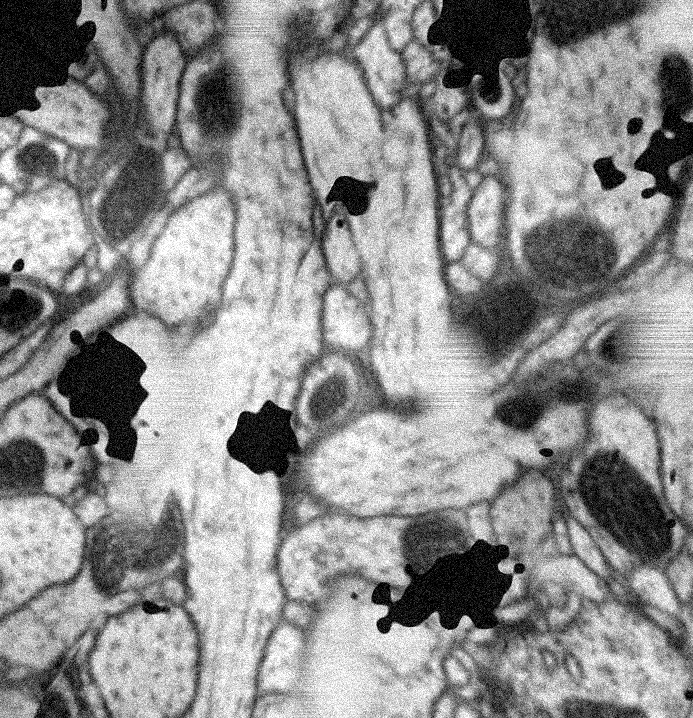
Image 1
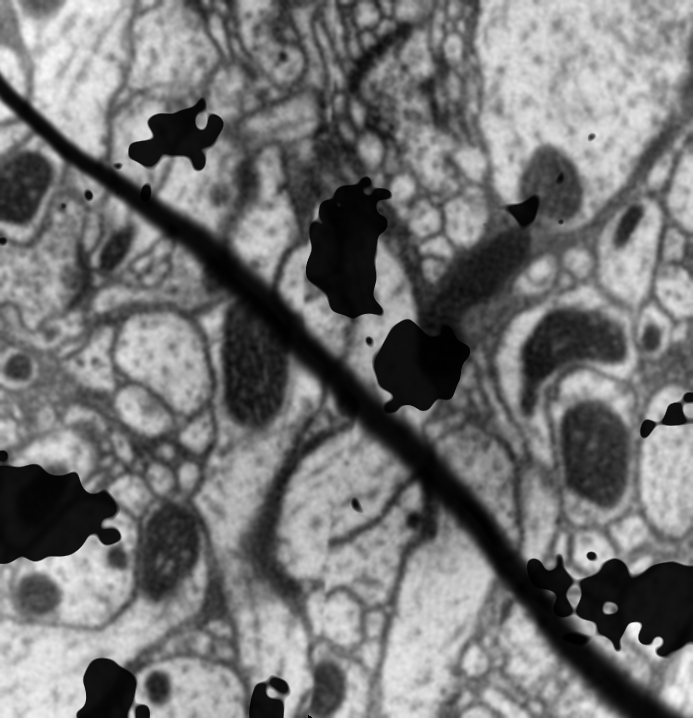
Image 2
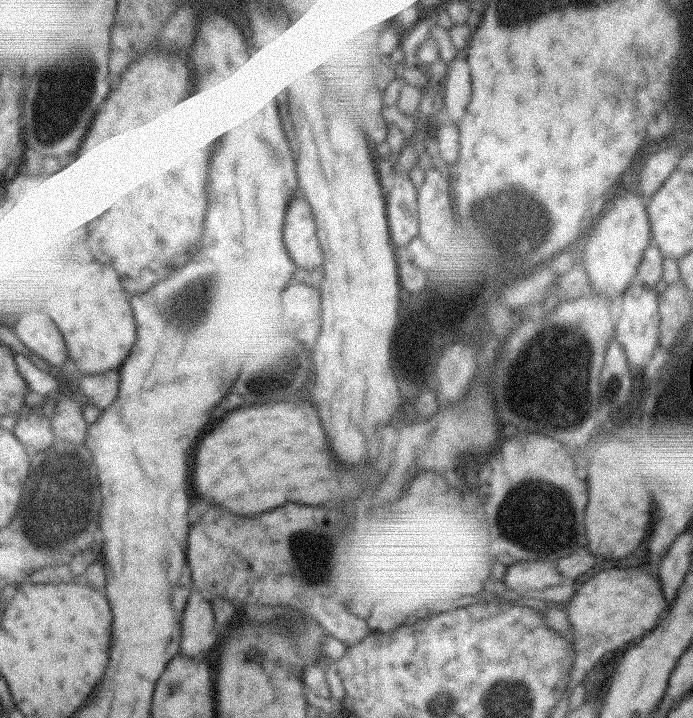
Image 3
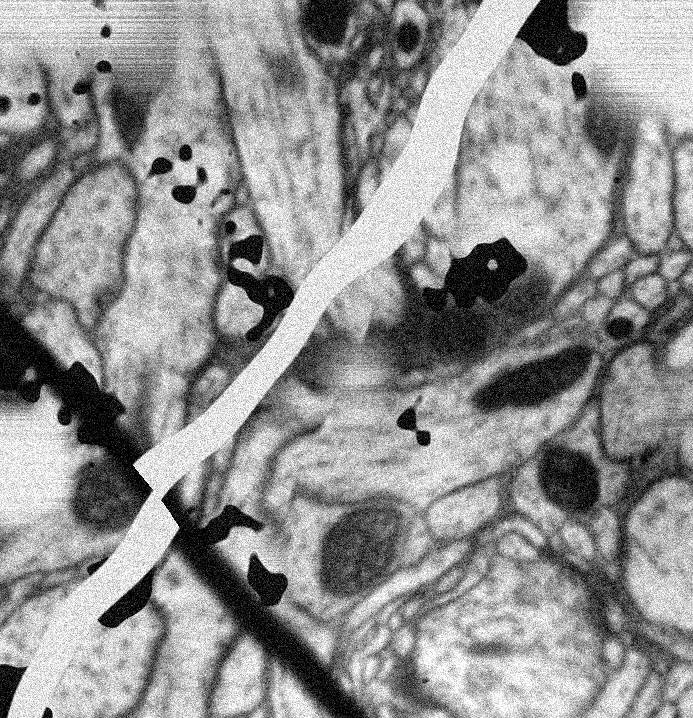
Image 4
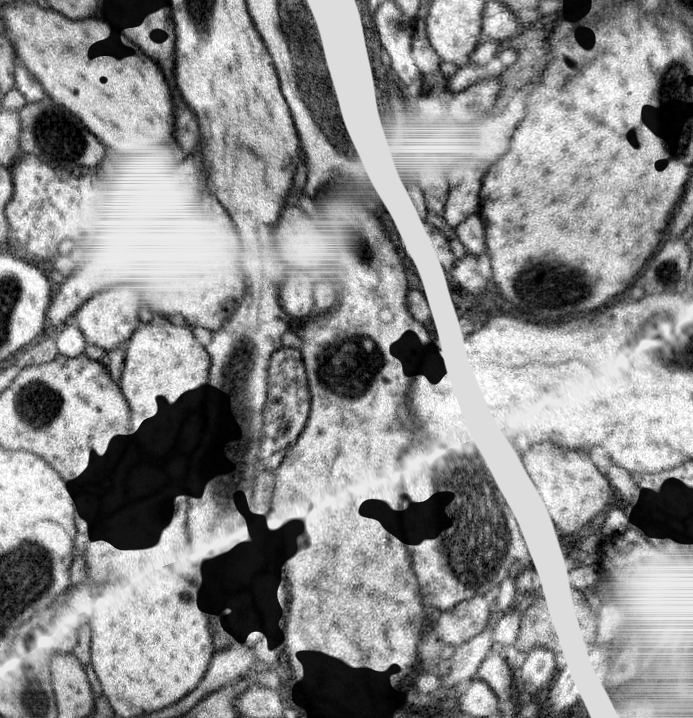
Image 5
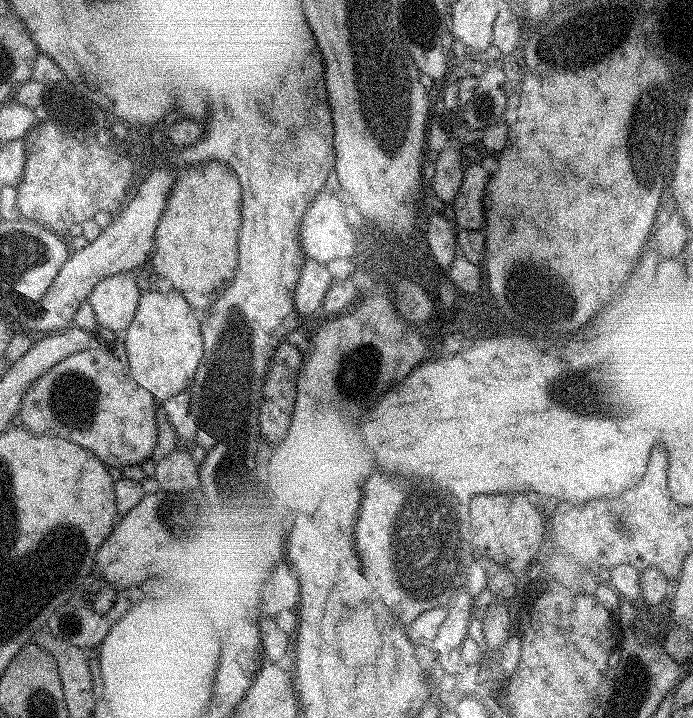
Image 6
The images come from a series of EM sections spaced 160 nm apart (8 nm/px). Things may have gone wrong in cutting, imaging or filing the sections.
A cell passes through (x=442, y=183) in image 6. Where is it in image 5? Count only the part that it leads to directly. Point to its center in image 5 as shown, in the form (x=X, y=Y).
(x=431, y=176)

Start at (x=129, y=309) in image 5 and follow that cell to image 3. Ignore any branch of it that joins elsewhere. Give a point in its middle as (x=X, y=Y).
(x=37, y=331)

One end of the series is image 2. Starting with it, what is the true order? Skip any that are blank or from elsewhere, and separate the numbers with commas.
2, 3, 1, 4, 6, 5

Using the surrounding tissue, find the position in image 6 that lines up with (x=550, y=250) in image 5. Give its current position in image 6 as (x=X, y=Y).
(x=527, y=272)

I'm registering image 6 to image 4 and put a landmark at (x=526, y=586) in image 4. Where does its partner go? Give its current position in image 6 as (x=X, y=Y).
(x=570, y=614)

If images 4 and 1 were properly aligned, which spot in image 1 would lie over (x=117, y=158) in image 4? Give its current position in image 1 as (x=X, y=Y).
(x=206, y=202)

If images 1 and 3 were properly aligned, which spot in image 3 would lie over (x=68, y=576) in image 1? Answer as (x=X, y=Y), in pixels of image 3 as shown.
(x=3, y=512)

